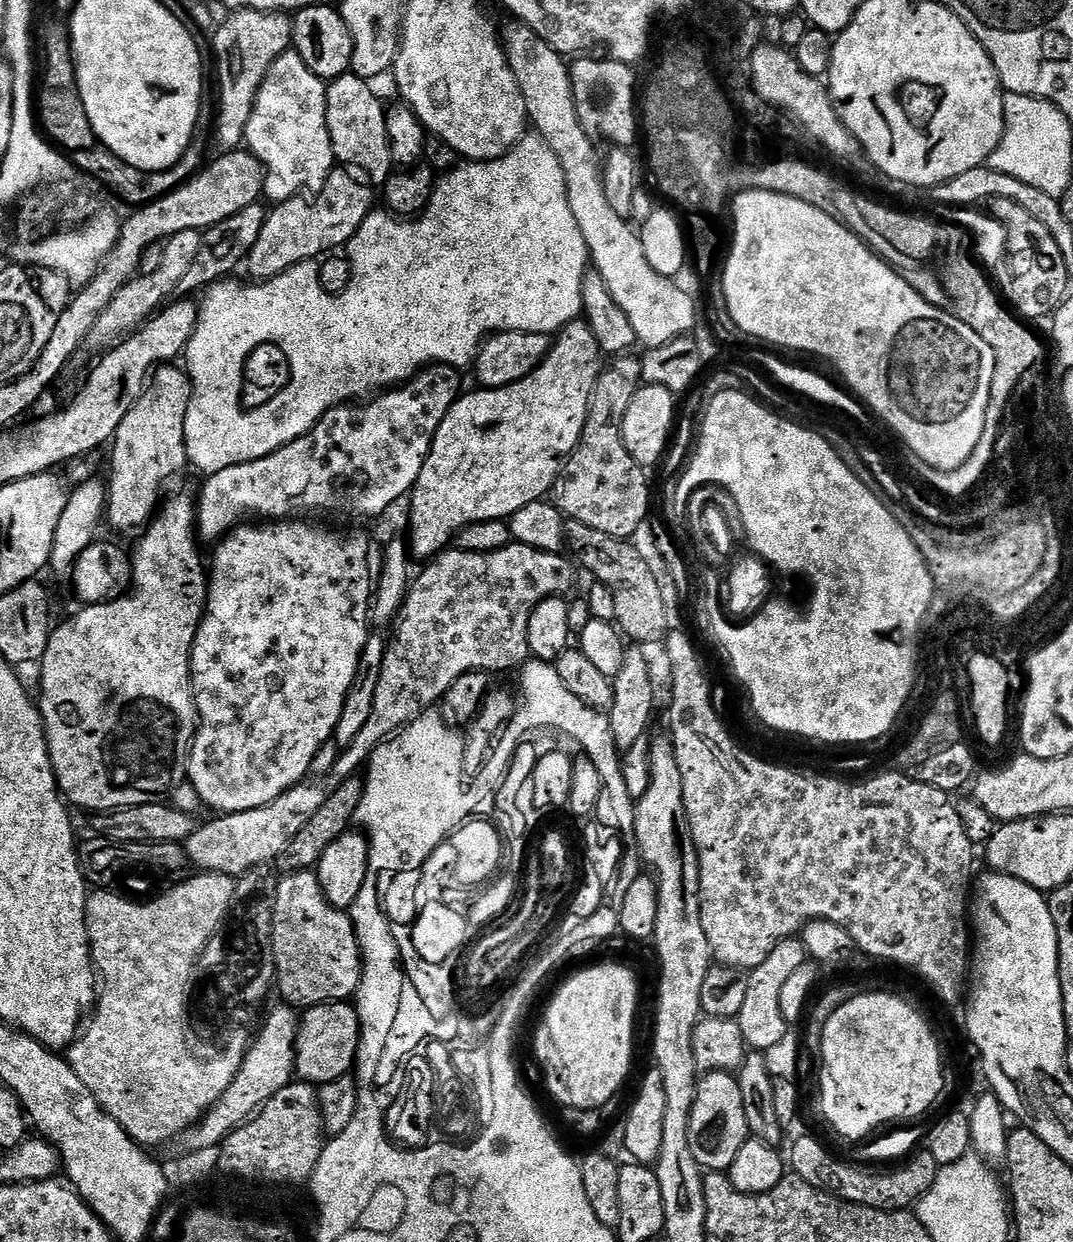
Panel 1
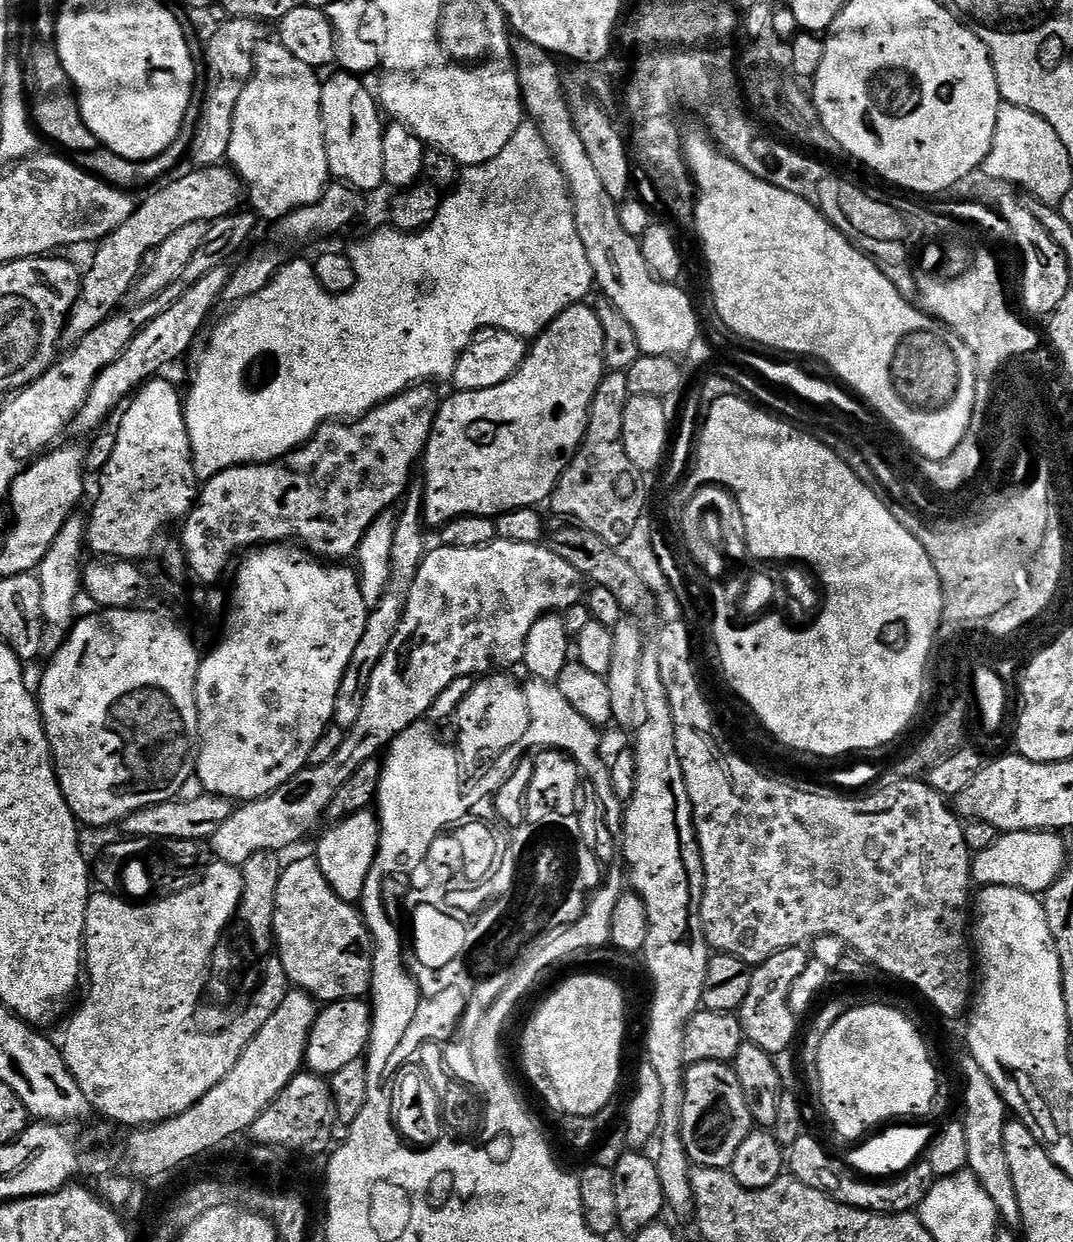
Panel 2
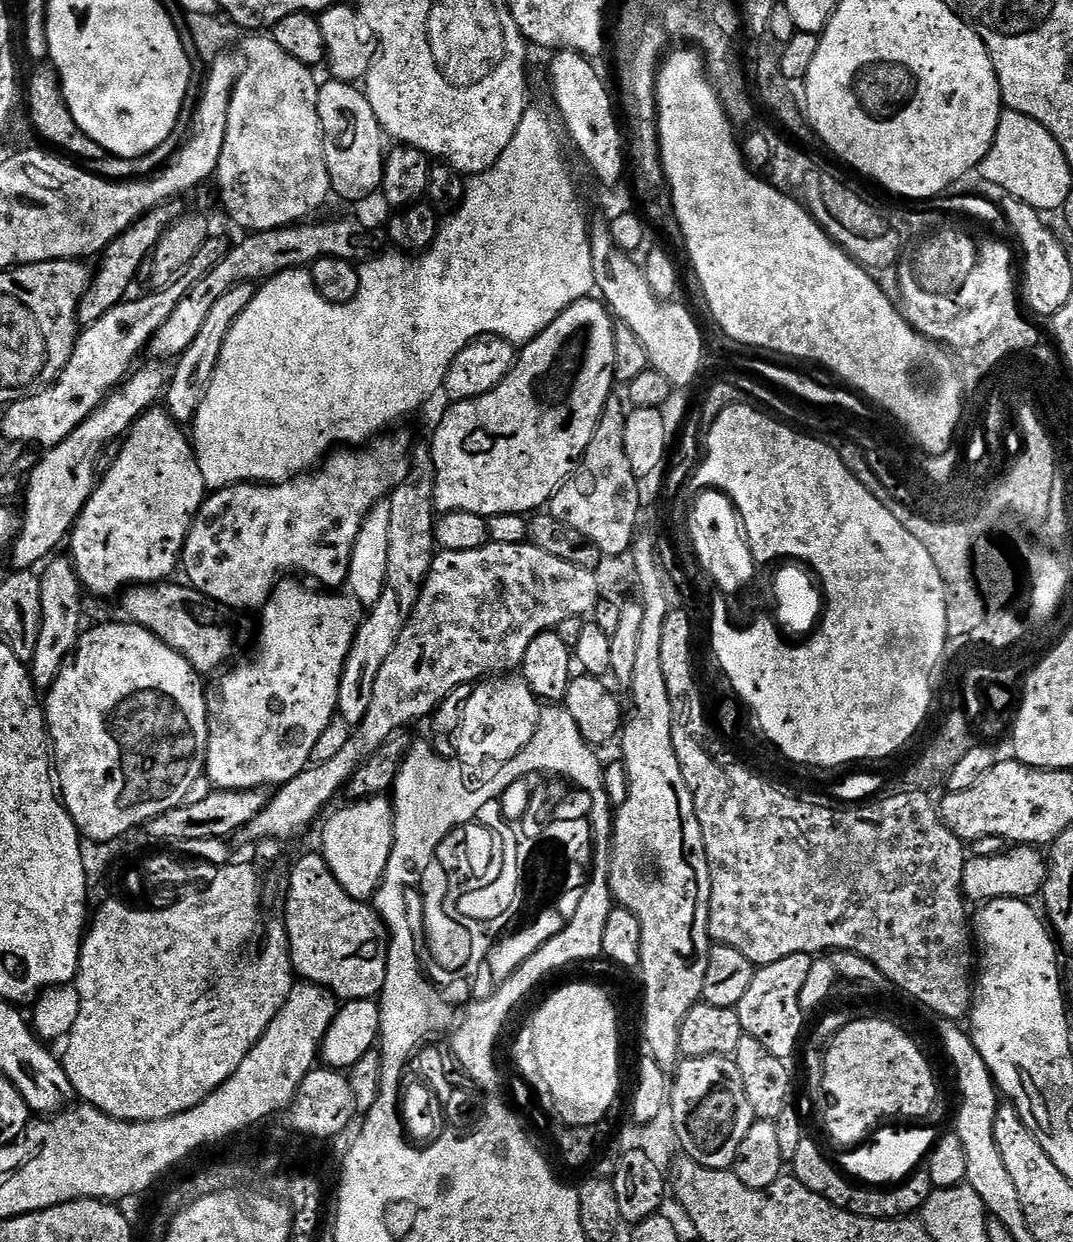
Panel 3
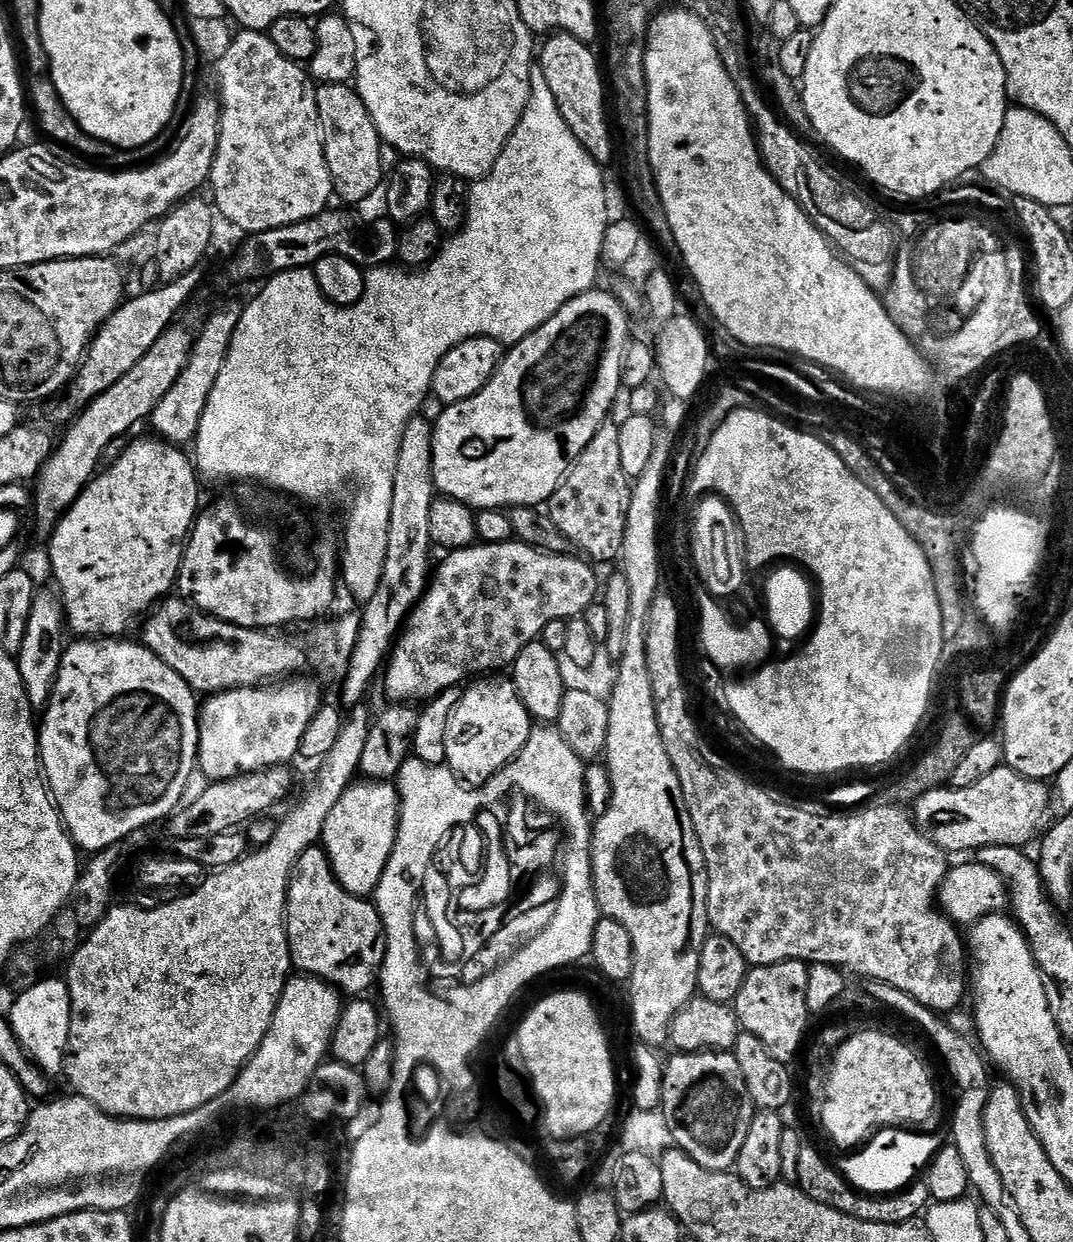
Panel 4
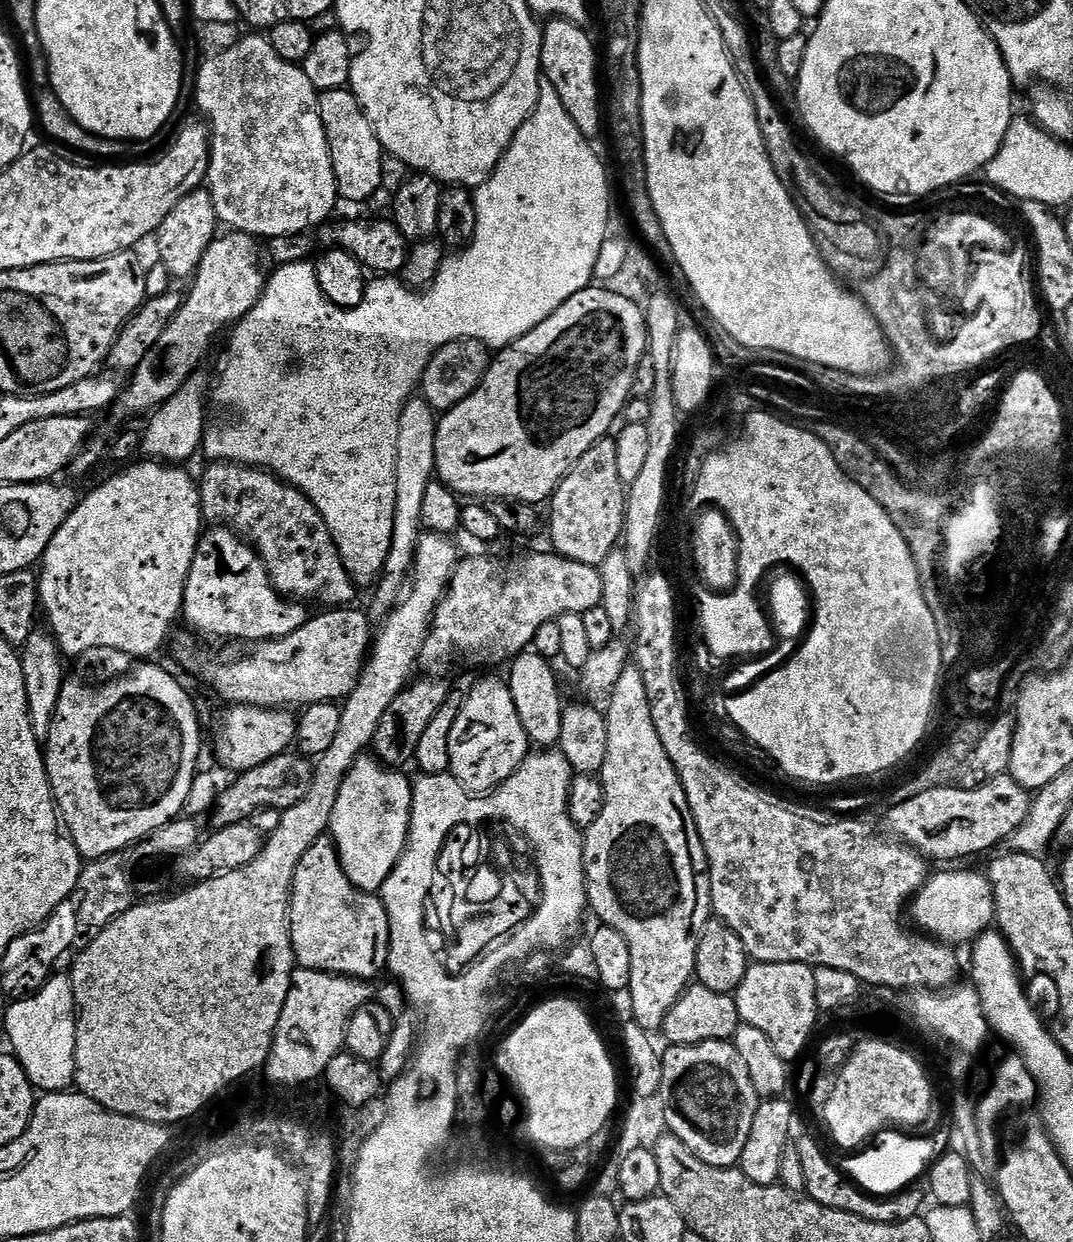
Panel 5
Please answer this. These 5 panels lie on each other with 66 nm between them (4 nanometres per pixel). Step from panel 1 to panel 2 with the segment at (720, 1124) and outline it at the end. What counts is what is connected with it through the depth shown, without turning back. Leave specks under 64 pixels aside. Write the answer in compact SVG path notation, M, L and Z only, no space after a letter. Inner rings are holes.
M698 1062L687 1065L684 1074L684 1101L680 1133L686 1154L693 1165L701 1168L731 1169L738 1146L754 1130L750 1106L742 1094L738 1074L731 1063Z

